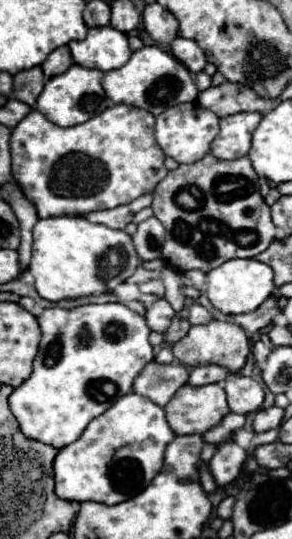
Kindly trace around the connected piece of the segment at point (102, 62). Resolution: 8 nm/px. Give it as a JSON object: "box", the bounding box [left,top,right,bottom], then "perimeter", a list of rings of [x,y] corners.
{"box":[69,27,131,71],"perimeter":[[[91,27],[83,41],[71,41],[69,49],[77,65],[111,71],[123,67],[129,57],[131,49],[127,43],[127,35],[113,29],[113,27]]]}

